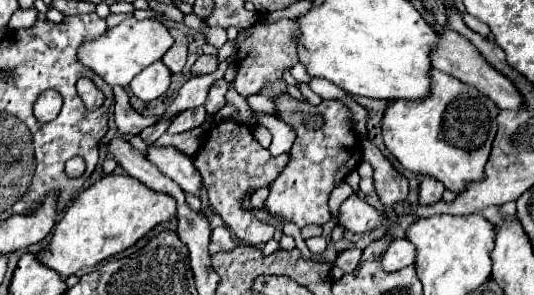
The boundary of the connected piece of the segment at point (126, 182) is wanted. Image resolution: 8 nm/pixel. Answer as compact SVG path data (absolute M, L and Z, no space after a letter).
M104 175L92 187L84 189L64 211L64 217L54 227L48 249L40 251L38 259L56 273L70 277L78 269L94 267L100 261L126 251L156 225L172 219L176 219L176 201L172 195L152 191L130 175Z

